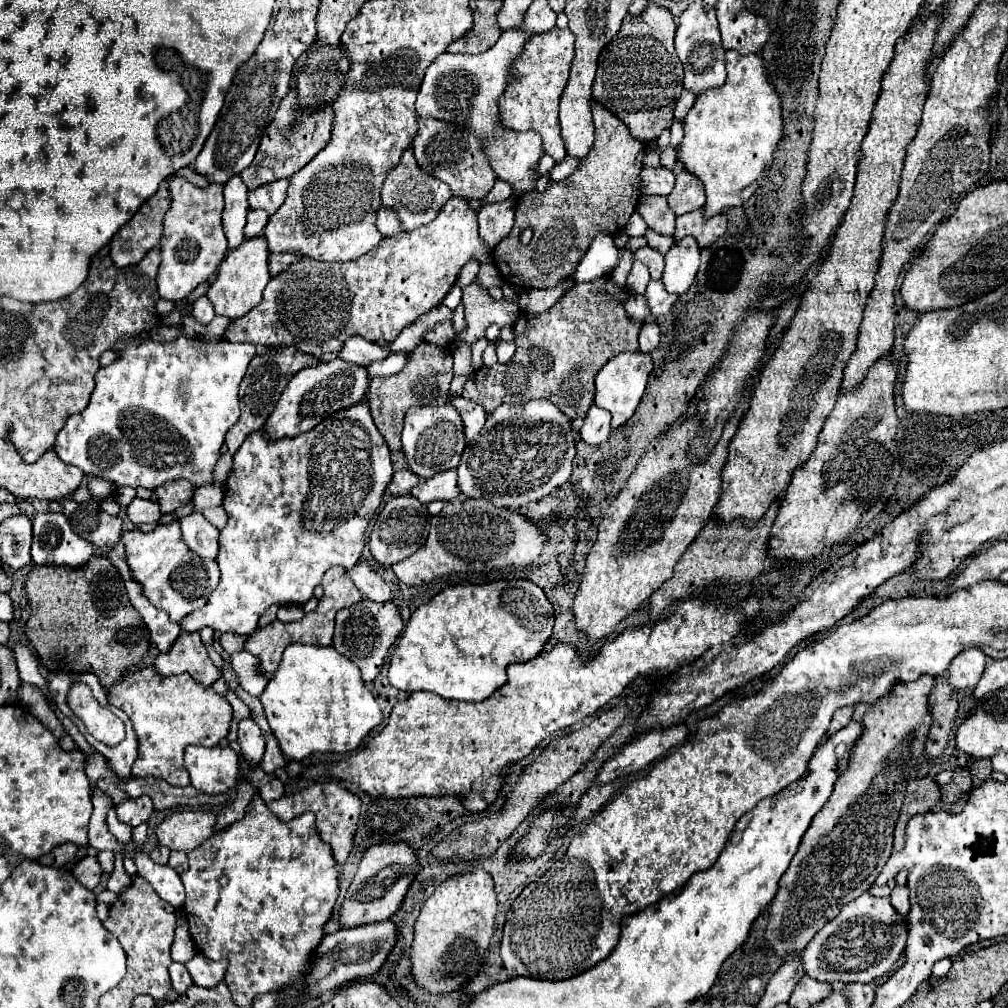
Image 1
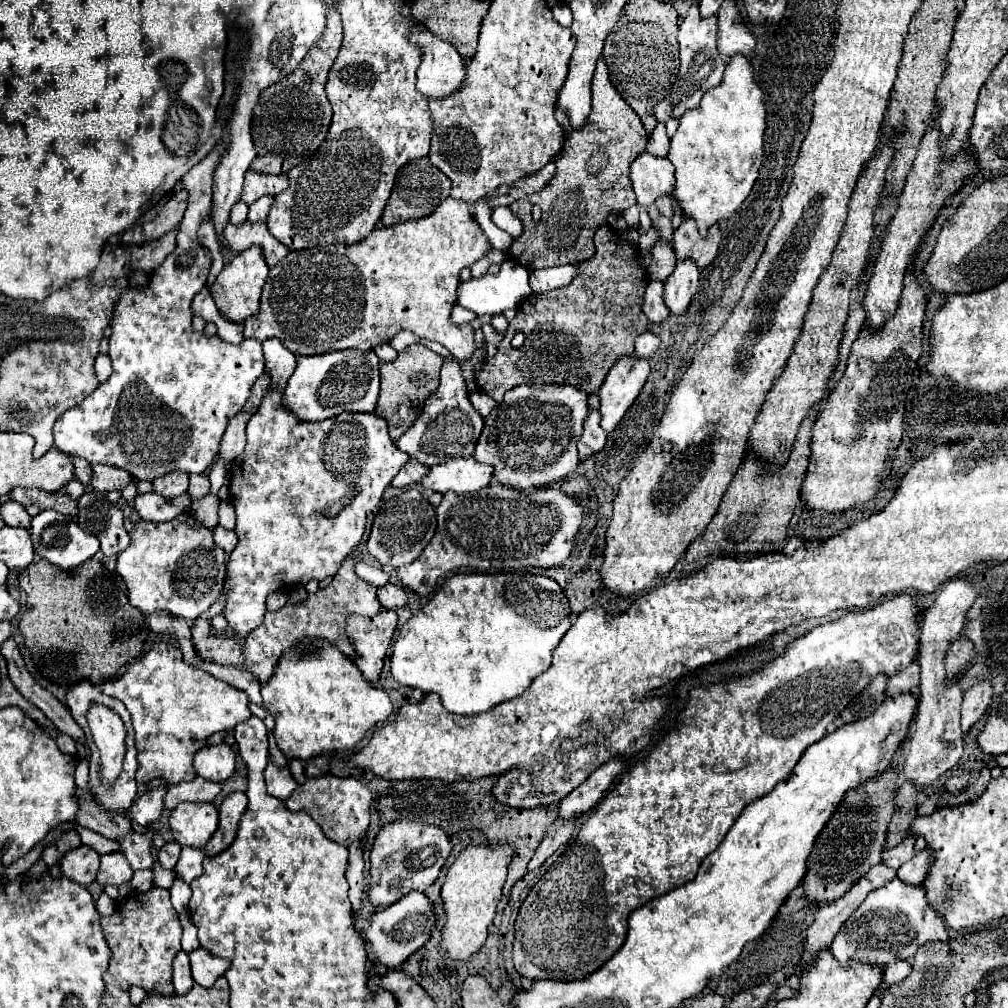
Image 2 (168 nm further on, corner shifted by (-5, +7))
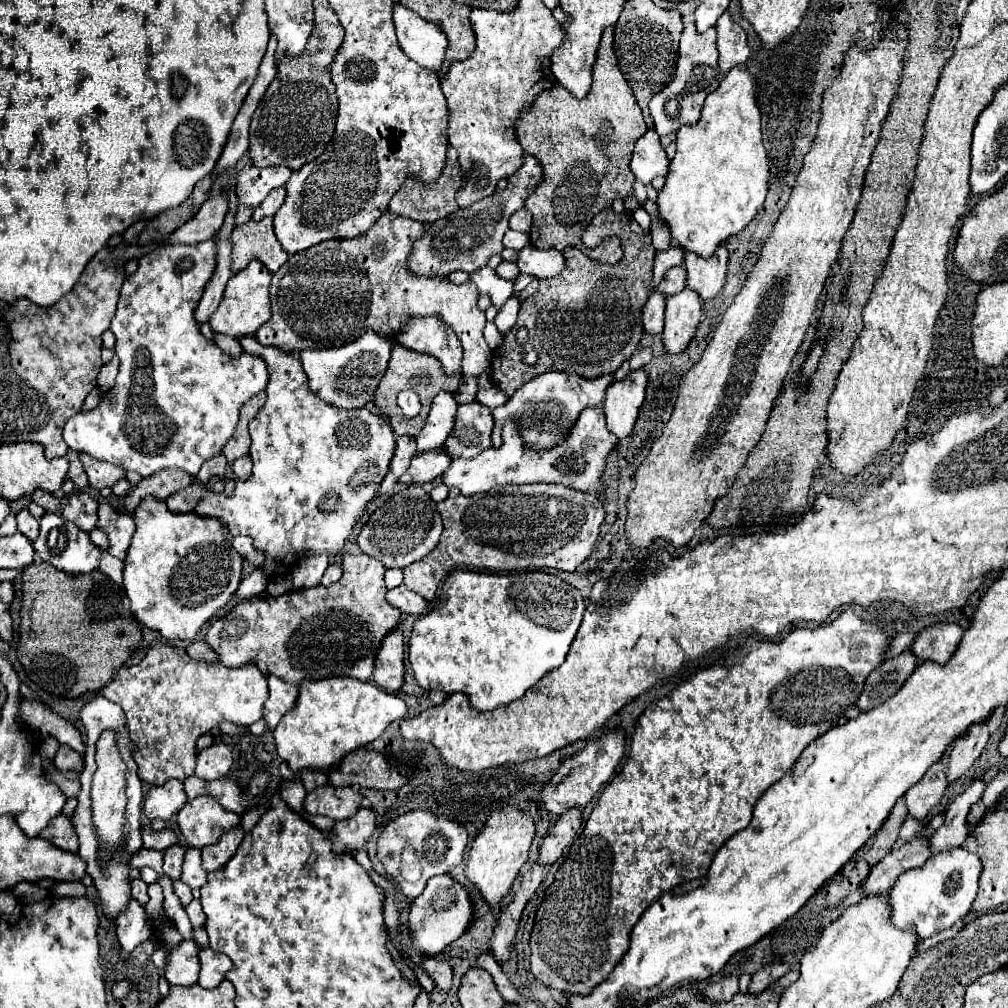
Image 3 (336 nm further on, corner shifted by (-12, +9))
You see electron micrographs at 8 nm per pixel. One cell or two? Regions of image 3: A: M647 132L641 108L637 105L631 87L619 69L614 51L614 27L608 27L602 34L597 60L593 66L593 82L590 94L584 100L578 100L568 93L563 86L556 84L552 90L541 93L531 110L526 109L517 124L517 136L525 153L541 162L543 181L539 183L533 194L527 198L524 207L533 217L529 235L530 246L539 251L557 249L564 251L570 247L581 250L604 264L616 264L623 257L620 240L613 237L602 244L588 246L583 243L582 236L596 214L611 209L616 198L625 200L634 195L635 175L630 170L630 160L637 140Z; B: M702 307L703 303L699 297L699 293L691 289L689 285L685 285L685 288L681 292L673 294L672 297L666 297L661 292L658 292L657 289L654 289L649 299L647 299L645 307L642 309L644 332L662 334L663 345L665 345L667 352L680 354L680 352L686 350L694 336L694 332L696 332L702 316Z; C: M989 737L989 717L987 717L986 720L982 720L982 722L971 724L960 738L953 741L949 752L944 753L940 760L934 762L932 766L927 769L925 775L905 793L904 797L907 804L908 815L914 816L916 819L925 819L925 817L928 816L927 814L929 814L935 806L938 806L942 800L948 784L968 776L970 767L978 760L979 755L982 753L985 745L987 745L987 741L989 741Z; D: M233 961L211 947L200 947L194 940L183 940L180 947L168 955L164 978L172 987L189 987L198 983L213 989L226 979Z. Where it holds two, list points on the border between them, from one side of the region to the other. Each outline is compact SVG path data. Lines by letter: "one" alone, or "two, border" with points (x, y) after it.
A: one
B: two, border (666, 297), (664, 315), (662, 333)
C: two, border (948, 752), (948, 766), (946, 770), (946, 780), (948, 783)
D: two, border (199, 946), (197, 953), (199, 960), (198, 982)

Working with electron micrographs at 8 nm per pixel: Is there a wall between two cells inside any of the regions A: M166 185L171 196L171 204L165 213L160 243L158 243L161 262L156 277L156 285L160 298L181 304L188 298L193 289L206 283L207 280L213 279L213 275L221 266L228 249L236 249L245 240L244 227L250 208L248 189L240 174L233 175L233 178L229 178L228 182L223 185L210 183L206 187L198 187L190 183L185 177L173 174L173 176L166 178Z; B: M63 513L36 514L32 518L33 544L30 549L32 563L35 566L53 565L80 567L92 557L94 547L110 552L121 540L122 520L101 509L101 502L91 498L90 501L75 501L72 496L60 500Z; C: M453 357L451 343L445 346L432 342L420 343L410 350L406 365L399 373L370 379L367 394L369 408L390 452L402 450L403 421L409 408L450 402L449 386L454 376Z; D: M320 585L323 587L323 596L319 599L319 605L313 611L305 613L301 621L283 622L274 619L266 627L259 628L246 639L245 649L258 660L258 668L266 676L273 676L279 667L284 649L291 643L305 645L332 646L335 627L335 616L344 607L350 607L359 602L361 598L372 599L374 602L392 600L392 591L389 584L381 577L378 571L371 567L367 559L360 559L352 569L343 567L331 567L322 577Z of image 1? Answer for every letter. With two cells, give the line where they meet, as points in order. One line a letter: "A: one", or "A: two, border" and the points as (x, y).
A: two, border (223, 185), (221, 223), (228, 248)
B: two, border (63, 513), (70, 527), (94, 546)
C: one
D: two, border (346, 570), (345, 573), (362, 597)

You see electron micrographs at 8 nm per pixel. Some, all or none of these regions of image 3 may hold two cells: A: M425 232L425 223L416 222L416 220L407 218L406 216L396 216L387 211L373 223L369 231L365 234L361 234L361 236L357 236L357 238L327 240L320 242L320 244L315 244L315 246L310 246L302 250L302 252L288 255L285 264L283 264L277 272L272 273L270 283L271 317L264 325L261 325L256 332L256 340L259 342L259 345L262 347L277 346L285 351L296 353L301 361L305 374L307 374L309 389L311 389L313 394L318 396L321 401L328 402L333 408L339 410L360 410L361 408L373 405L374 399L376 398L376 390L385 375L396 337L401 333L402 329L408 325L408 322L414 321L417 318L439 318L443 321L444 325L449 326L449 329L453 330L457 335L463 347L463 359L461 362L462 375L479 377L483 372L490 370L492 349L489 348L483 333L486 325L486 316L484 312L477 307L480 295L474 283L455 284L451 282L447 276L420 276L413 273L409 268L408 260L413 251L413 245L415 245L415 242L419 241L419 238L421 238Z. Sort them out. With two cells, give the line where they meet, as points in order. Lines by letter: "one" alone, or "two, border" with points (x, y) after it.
A: two, border (394, 341), (375, 333), (369, 328), (352, 341), (343, 345), (304, 349), (297, 354)

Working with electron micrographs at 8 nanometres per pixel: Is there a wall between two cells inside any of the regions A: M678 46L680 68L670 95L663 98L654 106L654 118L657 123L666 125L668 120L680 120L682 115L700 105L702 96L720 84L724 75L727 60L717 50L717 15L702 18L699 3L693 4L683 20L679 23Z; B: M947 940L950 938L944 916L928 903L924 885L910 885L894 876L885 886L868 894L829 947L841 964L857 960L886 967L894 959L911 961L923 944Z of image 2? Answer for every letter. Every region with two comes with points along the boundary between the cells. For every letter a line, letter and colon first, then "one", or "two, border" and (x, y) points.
A: one
B: one

